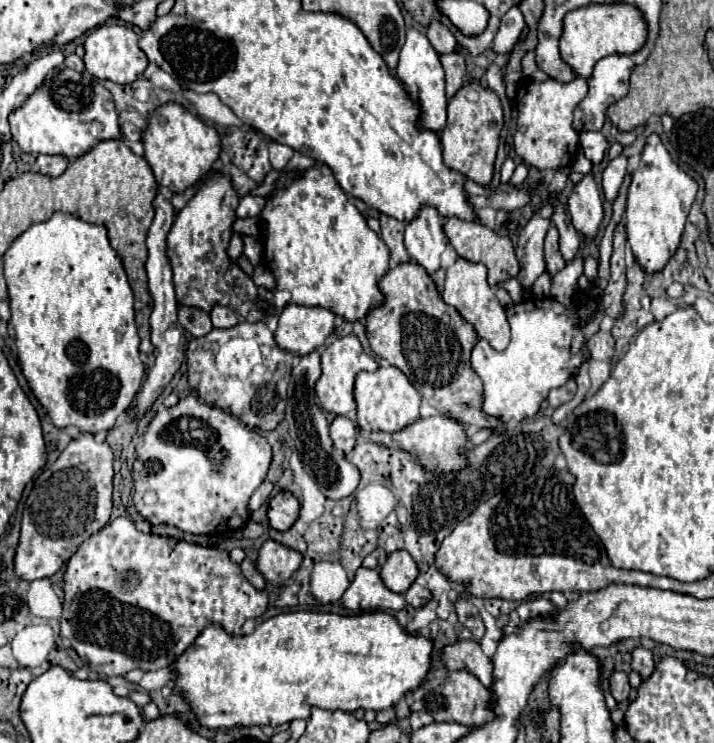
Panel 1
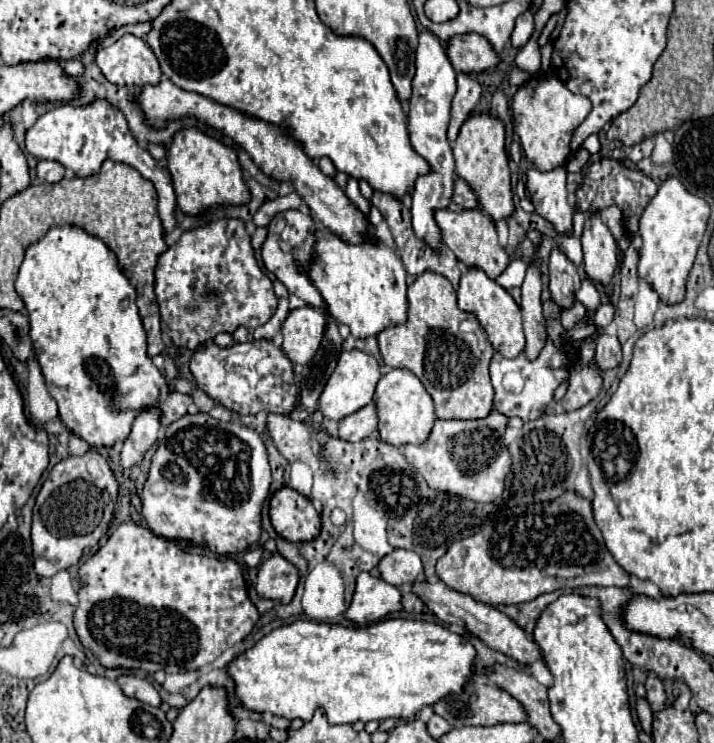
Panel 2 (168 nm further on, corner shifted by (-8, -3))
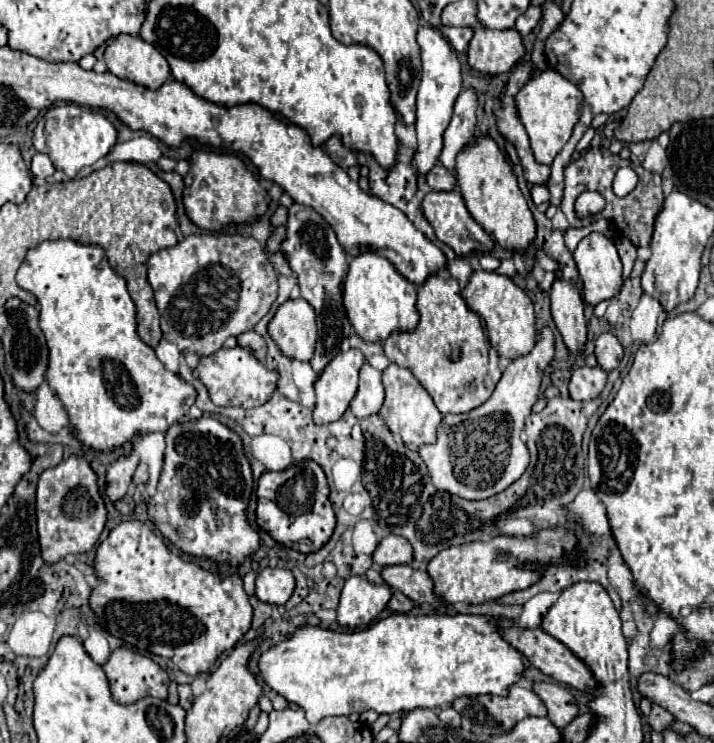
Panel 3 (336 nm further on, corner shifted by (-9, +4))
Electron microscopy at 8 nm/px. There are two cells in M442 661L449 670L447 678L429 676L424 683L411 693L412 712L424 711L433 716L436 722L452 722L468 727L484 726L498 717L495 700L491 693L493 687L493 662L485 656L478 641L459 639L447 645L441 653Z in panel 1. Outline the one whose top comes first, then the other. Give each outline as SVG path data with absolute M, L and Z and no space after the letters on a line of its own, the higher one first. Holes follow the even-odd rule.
M459 639L451 645L447 645L442 650L441 657L447 670L467 670L491 691L494 681L493 662L491 658L485 656L478 641Z
M467 670L450 671L447 678L429 676L424 683L411 693L412 712L424 711L433 716L436 722L452 722L468 727L484 726L498 717L495 712L495 700L488 688Z

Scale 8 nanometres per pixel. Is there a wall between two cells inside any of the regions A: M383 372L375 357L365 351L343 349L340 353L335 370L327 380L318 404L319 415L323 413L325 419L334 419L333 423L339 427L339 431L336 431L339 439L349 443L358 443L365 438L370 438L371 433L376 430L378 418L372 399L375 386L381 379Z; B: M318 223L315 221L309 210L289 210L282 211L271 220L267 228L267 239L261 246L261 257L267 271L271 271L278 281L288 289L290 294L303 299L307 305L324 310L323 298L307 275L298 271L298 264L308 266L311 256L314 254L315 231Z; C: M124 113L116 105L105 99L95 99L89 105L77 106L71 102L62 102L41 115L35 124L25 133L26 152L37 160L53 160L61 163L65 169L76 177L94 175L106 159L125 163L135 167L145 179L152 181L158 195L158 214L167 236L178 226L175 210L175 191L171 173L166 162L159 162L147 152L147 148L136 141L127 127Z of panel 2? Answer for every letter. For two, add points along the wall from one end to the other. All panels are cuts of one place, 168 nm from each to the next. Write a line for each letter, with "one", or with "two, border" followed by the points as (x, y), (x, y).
A: two, border (372, 402), (343, 416), (336, 424)
B: one
C: one

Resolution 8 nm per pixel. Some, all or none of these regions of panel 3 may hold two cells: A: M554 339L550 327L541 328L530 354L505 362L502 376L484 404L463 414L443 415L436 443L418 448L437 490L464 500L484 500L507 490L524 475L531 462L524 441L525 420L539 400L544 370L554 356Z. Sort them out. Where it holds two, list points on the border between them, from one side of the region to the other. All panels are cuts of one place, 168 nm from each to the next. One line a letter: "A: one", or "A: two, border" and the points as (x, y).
A: one

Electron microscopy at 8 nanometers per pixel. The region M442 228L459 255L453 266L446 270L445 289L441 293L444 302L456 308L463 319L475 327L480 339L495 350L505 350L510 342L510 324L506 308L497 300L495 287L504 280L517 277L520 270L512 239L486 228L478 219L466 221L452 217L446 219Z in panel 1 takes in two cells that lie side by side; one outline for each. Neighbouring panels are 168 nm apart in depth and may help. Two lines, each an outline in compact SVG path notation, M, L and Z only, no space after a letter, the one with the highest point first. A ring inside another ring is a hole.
M452 217L446 219L445 223L442 224L442 228L460 258L467 259L469 262L480 263L487 267L488 286L495 288L502 281L517 277L520 267L512 239L507 236L500 236L495 231L486 228L478 219L466 221L462 220L462 218Z
M457 258L457 261L447 268L444 290L441 296L448 306L453 306L467 322L475 327L480 339L490 344L498 351L505 350L510 342L510 324L507 320L506 308L497 300L496 288L488 286L487 267L480 263L469 262Z

